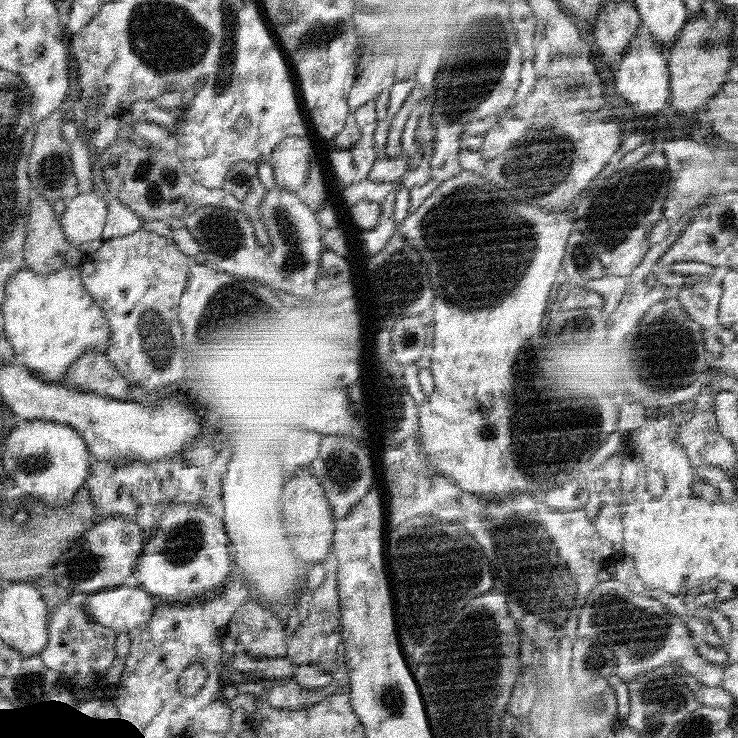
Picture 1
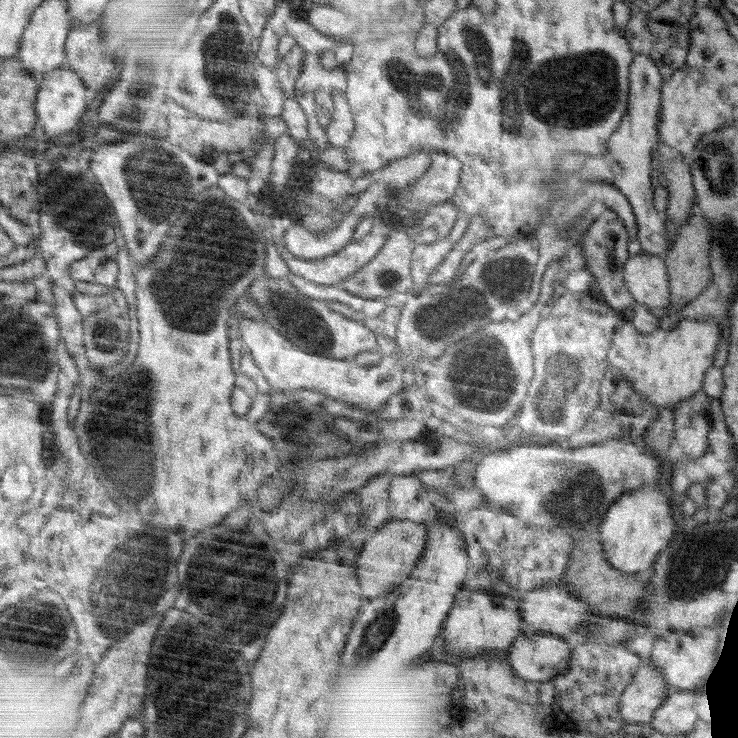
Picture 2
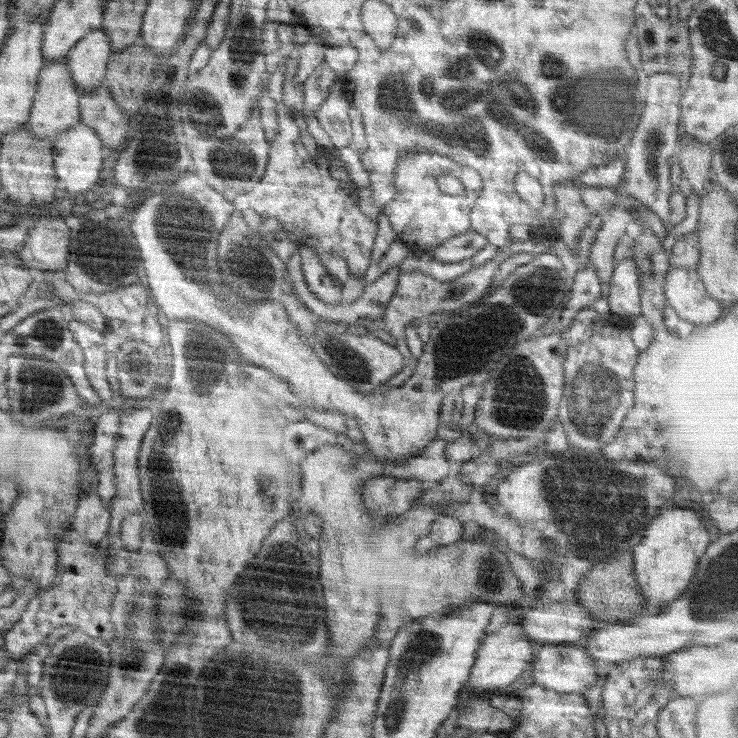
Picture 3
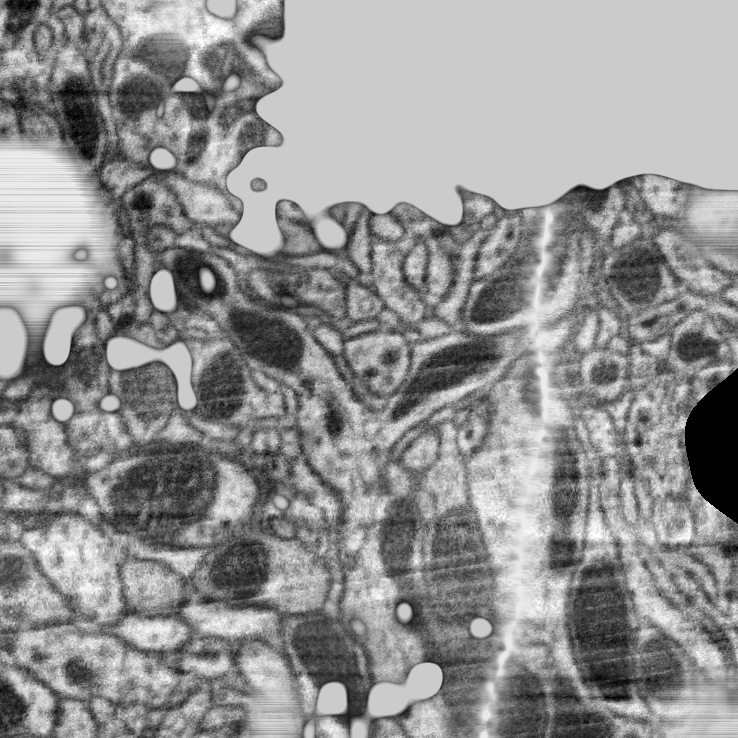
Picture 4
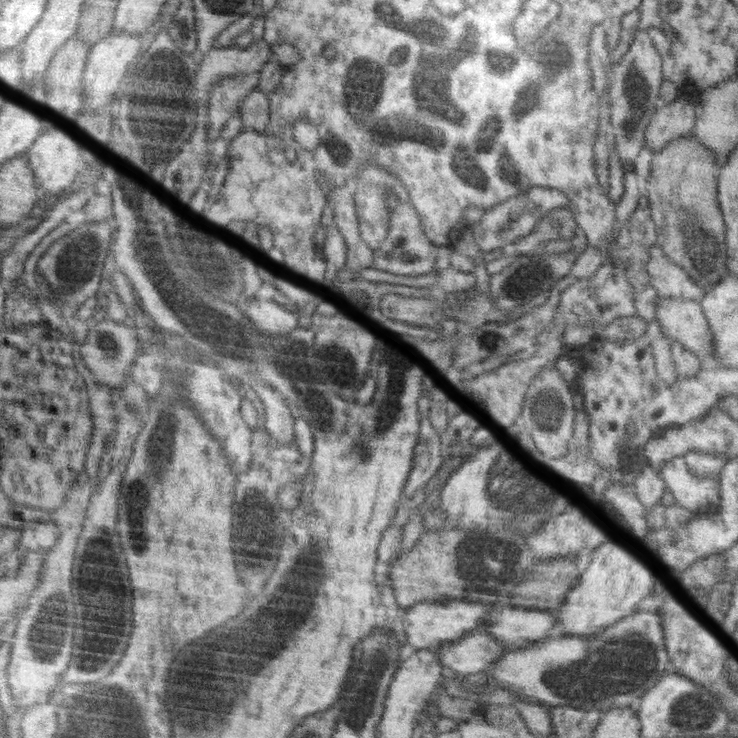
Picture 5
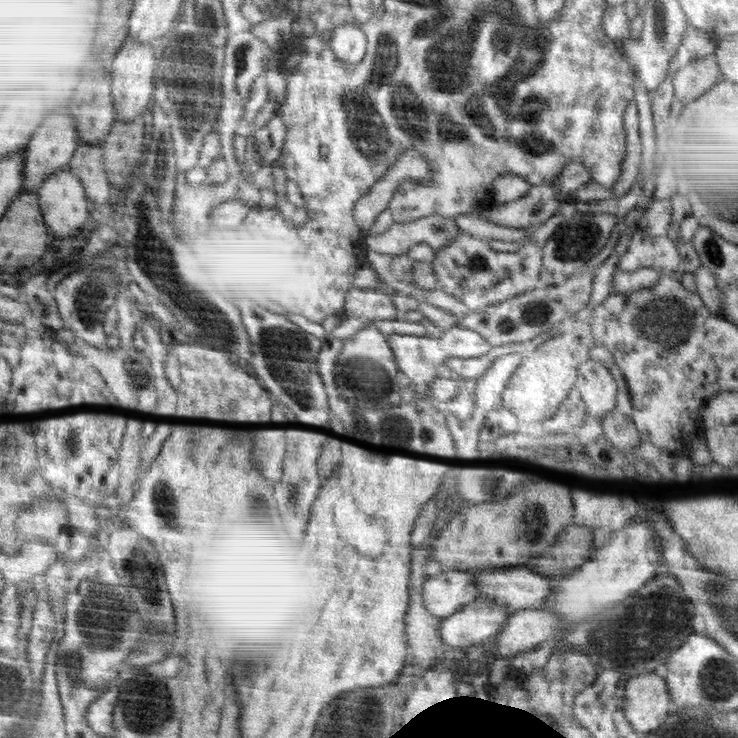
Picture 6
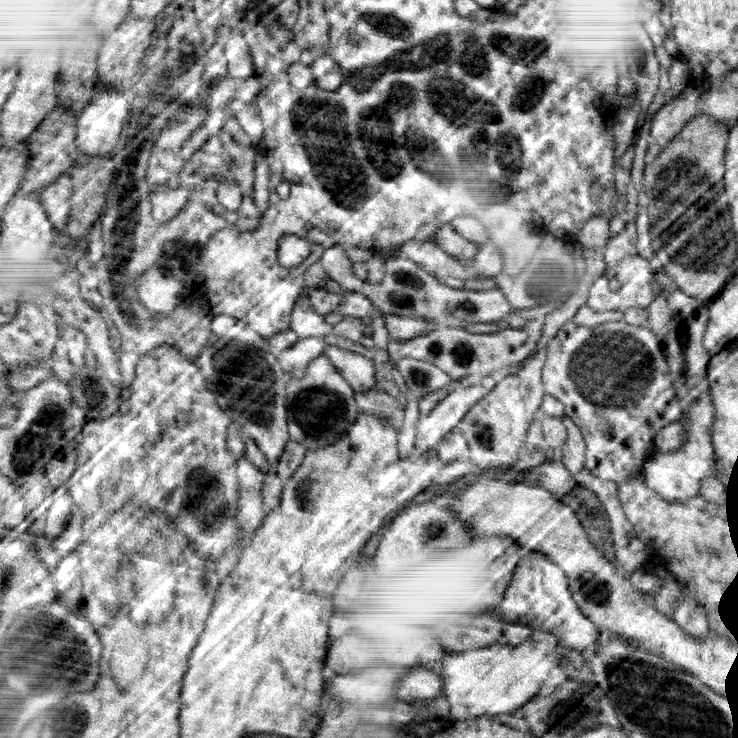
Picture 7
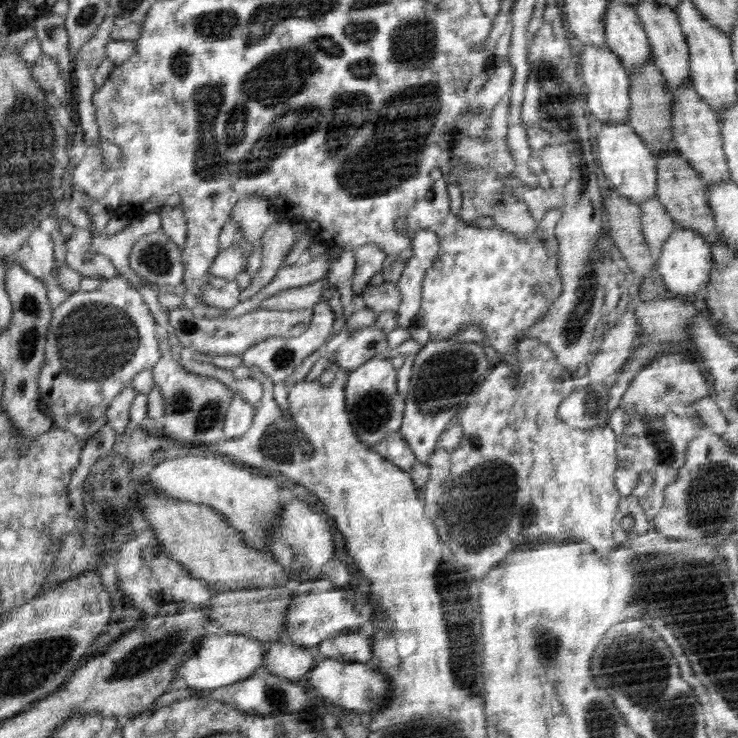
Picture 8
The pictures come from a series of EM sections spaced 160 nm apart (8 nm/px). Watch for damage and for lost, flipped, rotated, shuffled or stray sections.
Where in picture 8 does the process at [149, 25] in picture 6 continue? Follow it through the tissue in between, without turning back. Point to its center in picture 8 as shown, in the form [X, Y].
[607, 88]

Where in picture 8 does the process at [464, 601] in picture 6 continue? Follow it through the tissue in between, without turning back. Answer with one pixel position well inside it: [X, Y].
[354, 648]

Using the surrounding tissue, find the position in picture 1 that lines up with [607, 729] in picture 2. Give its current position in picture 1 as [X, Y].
[72, 672]

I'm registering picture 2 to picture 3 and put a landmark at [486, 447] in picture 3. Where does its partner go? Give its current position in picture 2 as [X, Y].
[448, 428]

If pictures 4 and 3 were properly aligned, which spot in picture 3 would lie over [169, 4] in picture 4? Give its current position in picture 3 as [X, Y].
[569, 12]

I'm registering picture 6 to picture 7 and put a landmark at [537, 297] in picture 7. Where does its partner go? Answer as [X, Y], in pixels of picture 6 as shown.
[574, 253]

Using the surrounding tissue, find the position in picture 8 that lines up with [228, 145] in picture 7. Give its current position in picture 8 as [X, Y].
[485, 143]

